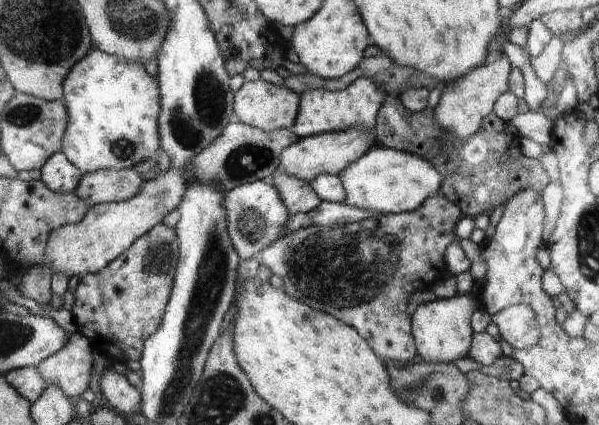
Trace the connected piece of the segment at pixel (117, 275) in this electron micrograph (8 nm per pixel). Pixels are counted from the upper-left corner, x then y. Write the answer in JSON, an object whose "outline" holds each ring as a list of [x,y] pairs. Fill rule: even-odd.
{"outline":[[[158,223],[146,235],[142,235],[107,267],[98,273],[90,273],[79,279],[74,291],[74,305],[70,309],[75,321],[74,330],[90,341],[92,352],[106,356],[113,363],[140,361],[144,343],[150,335],[154,335],[162,323],[166,305],[172,293],[173,281],[178,265],[178,239],[175,229]]]}

